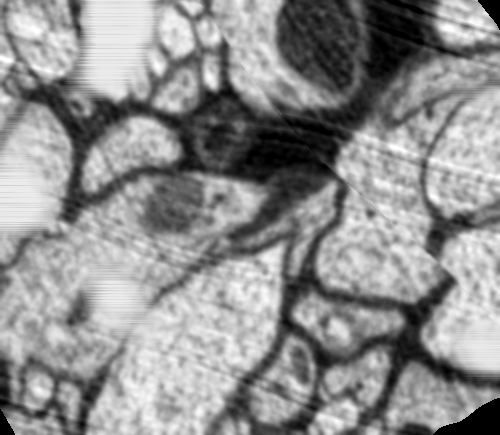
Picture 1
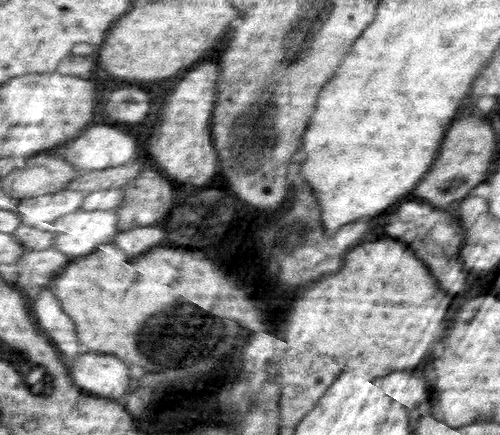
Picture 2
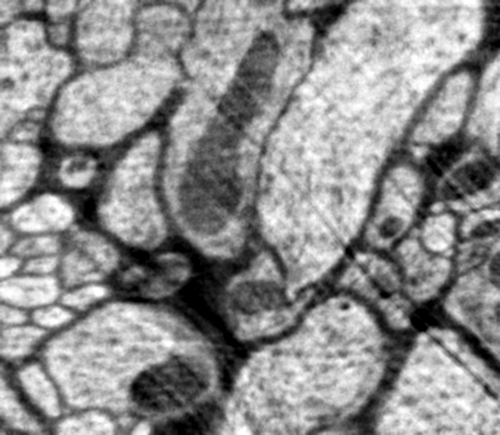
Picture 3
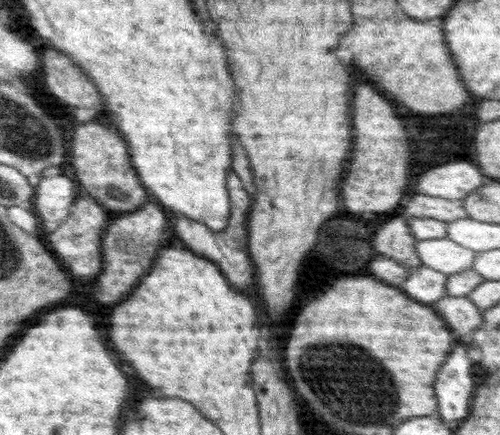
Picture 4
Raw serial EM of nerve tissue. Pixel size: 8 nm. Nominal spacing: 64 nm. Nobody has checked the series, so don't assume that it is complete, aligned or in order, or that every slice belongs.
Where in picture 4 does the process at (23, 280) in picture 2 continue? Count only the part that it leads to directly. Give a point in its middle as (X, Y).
(461, 313)

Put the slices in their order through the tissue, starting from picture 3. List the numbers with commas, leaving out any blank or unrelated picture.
3, 2, 1, 4

